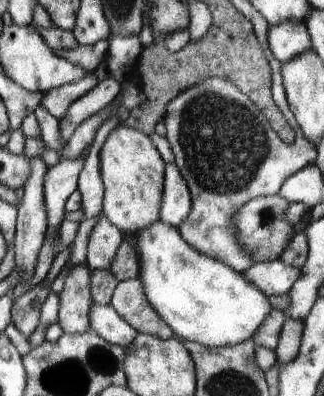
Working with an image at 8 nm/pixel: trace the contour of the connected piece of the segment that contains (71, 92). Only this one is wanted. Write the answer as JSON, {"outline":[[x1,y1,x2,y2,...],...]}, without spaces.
{"outline":[[89,72,78,82,53,88,45,92,42,94,40,104,51,116,57,118,57,121,59,121,65,116,69,104,73,104,77,98,81,98,83,94,87,94,89,90,93,90,97,84,99,84,99,80,93,76,93,72]]}

